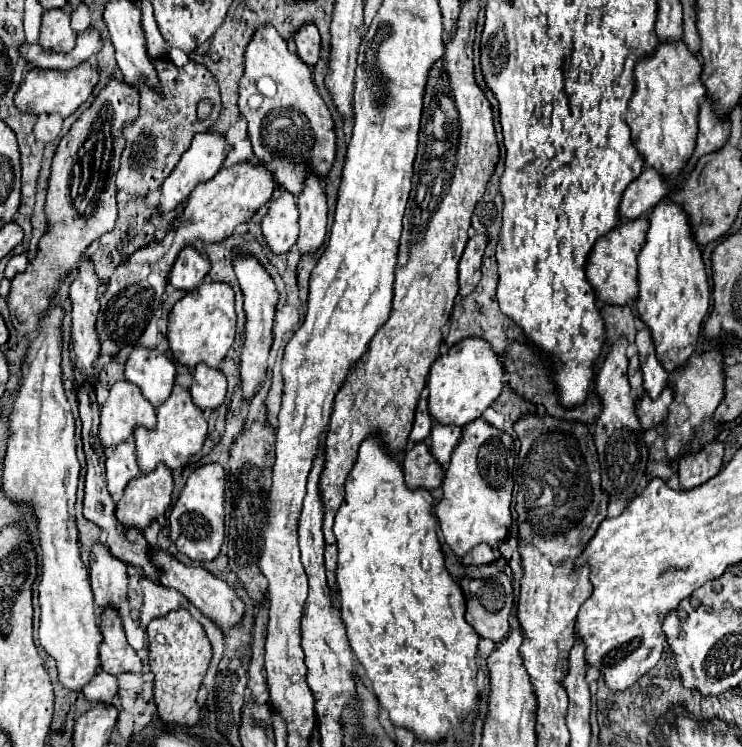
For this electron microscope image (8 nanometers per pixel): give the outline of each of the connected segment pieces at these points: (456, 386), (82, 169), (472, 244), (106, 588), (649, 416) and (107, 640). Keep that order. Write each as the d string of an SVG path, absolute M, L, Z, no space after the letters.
M468 337L458 341L454 347L450 347L448 353L440 355L432 369L430 369L430 377L428 377L428 411L432 415L434 421L438 421L440 425L432 425L430 431L430 453L434 455L434 459L446 467L450 461L450 453L456 447L462 429L466 423L478 419L484 409L488 409L492 405L492 401L500 395L504 383L504 367L502 361L498 359L498 355L490 349L490 345L482 339L476 337Z
M112 79L94 103L78 117L70 131L62 137L54 161L50 187L46 197L48 233L40 241L40 251L28 269L12 279L8 293L8 309L14 315L12 325L20 337L32 337L38 329L38 315L48 309L66 273L76 271L82 253L100 235L114 229L118 219L116 207L116 173L120 155L126 147L122 129L138 117L138 89Z
M472 233L466 247L464 247L464 253L462 253L462 259L460 259L460 277L458 277L458 283L460 283L460 295L468 295L474 291L474 287L478 285L480 281L480 261L482 261L482 253L484 253L484 247L486 247L486 237L484 235L478 235L478 233Z
M96 543L90 549L90 583L96 603L104 609L106 605L120 607L126 601L128 573L126 565L118 561L104 543Z
M666 387L662 397L658 397L656 401L652 401L650 397L644 395L644 399L640 403L640 409L636 411L638 417L640 417L640 423L644 425L644 429L652 429L652 427L660 425L666 419L668 405L672 403L672 399L674 399L674 393L672 393L670 387Z
M104 609L100 615L100 629L102 629L102 643L100 643L100 669L110 675L120 673L140 673L142 661L136 651L128 645L122 619L116 609Z

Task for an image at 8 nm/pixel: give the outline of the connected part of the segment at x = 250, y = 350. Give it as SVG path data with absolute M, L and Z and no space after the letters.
M252 253L236 255L232 265L244 295L246 325L244 325L244 347L240 353L240 381L242 381L242 397L250 401L264 387L268 377L268 355L272 347L272 325L274 325L274 313L278 305L278 289L270 273L262 267L262 263Z

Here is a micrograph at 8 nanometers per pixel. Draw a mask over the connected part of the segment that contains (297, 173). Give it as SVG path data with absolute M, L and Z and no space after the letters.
M304 23L296 33L294 33L294 43L296 43L296 53L292 53L286 45L286 41L280 37L280 33L274 27L258 27L246 45L244 53L244 75L240 79L240 99L238 107L240 113L248 121L248 135L252 141L254 155L268 165L268 169L274 175L274 181L286 187L292 195L300 195L302 183L306 177L306 171L312 169L320 177L326 177L330 165L334 163L334 123L328 107L324 105L322 97L318 95L314 83L312 83L312 73L308 67L314 67L318 57L320 57L320 35L314 23Z

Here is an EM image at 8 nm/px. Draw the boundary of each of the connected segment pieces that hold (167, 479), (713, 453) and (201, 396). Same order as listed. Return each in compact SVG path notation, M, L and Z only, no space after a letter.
M158 465L154 473L138 475L136 481L130 481L130 485L126 485L124 495L118 501L118 521L122 521L126 527L148 527L152 519L168 509L172 501L172 491L174 477L164 465Z
M714 441L702 449L702 453L686 455L678 463L678 477L682 489L694 489L722 469L722 457L724 457L724 443Z
M196 365L194 381L190 387L192 399L200 409L216 409L226 397L226 377L222 371L208 365Z

